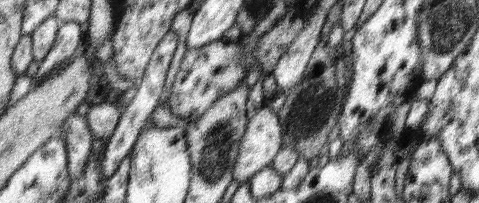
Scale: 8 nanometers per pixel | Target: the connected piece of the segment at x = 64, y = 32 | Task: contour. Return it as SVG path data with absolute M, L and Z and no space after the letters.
M67 22L58 28L58 33L51 50L40 62L37 73L34 75L34 84L41 82L47 74L51 74L59 64L63 64L67 58L75 54L81 36L84 36L85 28L79 22Z

